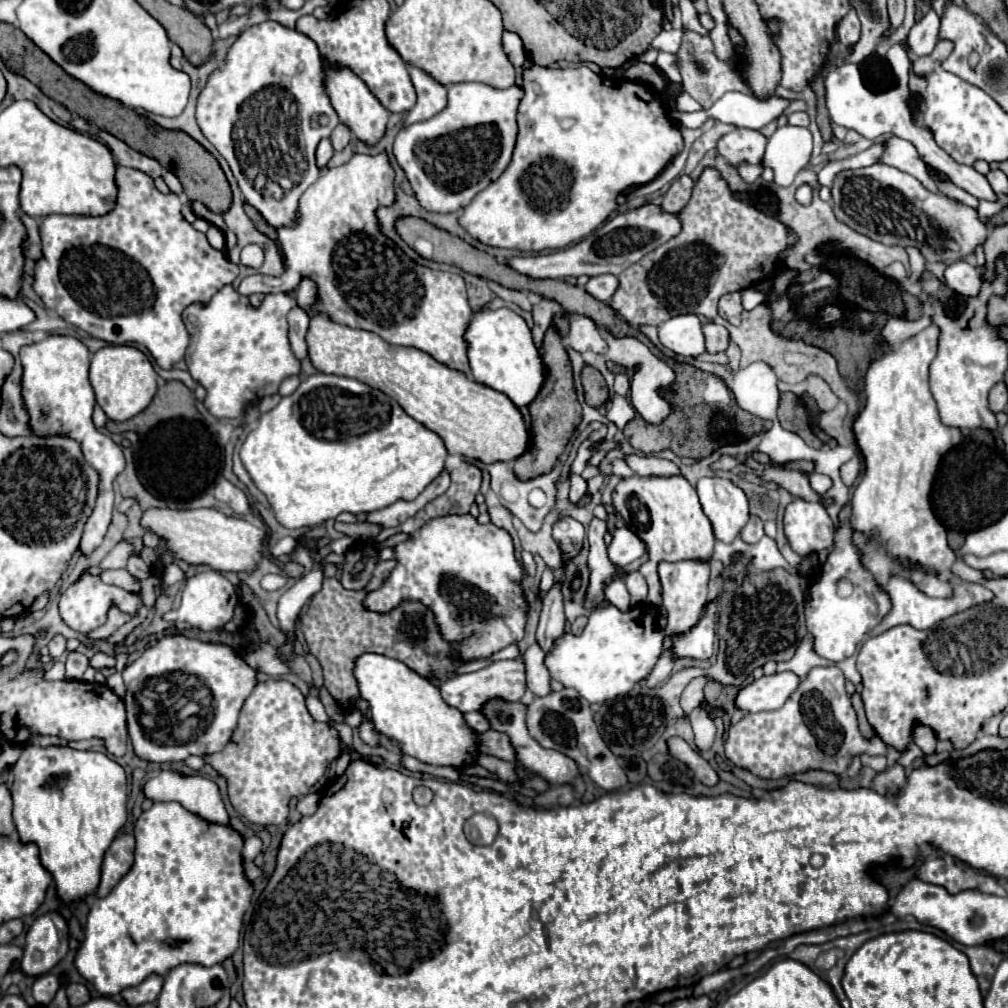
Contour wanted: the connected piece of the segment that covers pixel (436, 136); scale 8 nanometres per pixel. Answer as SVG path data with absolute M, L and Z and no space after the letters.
M482 82L448 86L448 106L426 122L396 136L396 160L424 210L450 214L466 208L478 192L506 170L516 142L516 110L524 92L518 86L496 90Z

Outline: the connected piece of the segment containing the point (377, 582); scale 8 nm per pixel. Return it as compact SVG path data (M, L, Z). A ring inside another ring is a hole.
M384 560L384 562L380 562L380 564L376 566L374 576L372 576L372 582L366 586L366 590L368 590L368 592L372 592L372 590L380 588L380 586L388 580L390 572L394 570L394 566L396 566L396 560Z

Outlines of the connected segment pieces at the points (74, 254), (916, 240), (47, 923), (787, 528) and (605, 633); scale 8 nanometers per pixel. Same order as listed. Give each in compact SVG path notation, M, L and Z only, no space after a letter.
M116 166L116 184L118 184L118 200L116 200L116 208L104 216L46 216L40 222L40 236L42 236L42 250L44 250L44 258L36 262L36 274L34 274L34 290L36 294L42 298L44 306L48 310L52 310L54 314L58 314L60 318L64 318L66 322L82 328L84 332L88 332L94 338L100 338L108 344L140 344L144 348L148 348L148 352L154 356L156 364L160 368L172 368L178 360L184 358L186 346L188 346L188 332L182 324L182 310L192 304L192 302L208 302L222 286L232 284L232 280L238 276L238 266L234 262L230 262L220 250L212 248L210 242L206 240L206 234L198 232L192 228L192 224L188 224L180 212L180 198L176 194L162 194L156 186L154 180L136 168L124 168L124 166Z
M884 162L838 172L830 192L834 216L840 222L888 246L916 246L926 262L962 260L974 254L976 246L982 246L988 238L988 228L972 208L946 196L932 194L914 176Z
M58 912L40 916L26 934L22 972L30 978L50 972L68 952L68 926Z
M796 498L784 512L784 534L800 556L820 552L834 542L834 524L820 502Z
M640 604L628 612L620 612L616 606L594 610L588 616L588 624L580 636L564 634L554 642L554 650L545 654L545 664L552 679L563 686L572 686L588 702L604 702L626 694L638 680L648 676L662 652L664 632L656 630L656 610L648 604Z

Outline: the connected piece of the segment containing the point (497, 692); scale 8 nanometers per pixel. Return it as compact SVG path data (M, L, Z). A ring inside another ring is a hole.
M500 660L500 662L492 662L490 666L478 670L478 672L470 672L470 674L462 674L456 676L456 680L448 680L440 684L440 692L442 698L458 708L460 712L472 712L472 710L480 710L484 704L488 704L490 700L504 700L504 702L520 702L520 698L526 692L526 676L524 676L524 664L522 660Z

